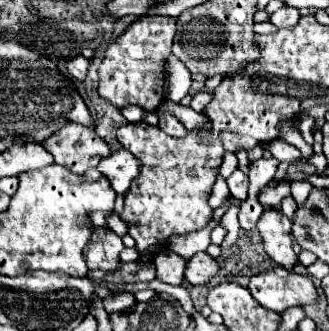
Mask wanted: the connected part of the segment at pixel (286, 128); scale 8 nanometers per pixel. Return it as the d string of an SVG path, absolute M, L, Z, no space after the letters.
M287 120L287 122L281 124L281 140L285 140L285 142L293 144L295 148L299 148L301 154L303 154L303 158L309 160L309 156L313 154L313 148L303 140L303 136L299 134L299 130L295 128L293 122L295 122L295 120Z

